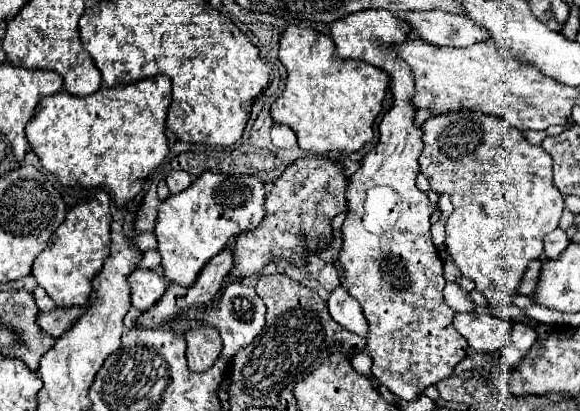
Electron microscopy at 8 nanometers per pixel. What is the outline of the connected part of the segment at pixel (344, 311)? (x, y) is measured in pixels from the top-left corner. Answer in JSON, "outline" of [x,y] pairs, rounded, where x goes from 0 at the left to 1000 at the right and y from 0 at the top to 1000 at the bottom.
{"outline":[[[581,698],[567,732],[564,732],[564,747],[567,747],[567,762],[571,771],[598,805],[605,810],[616,810],[622,820],[633,815],[633,781],[626,771],[626,757],[619,747],[619,737],[602,723],[602,713],[591,703],[591,698]]]}

